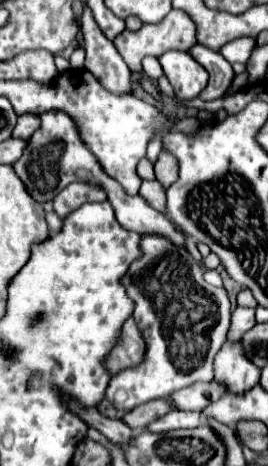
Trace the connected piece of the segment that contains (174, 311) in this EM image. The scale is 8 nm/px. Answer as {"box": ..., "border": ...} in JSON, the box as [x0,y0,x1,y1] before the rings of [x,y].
{"box":[106,234,230,410],"border":[[[142,234],[140,238],[140,258],[132,262],[128,268],[128,274],[124,276],[124,288],[126,294],[134,302],[134,320],[140,326],[140,332],[144,334],[144,342],[148,346],[144,354],[144,362],[140,366],[124,368],[120,374],[112,376],[112,382],[108,384],[106,398],[120,410],[132,410],[138,404],[166,398],[172,392],[190,386],[194,382],[210,382],[212,380],[212,360],[226,342],[226,332],[230,326],[230,300],[224,288],[214,288],[204,282],[202,278],[204,270],[200,264],[194,262],[190,252],[186,248],[176,246],[174,242],[168,242],[168,238],[160,234]]]}

